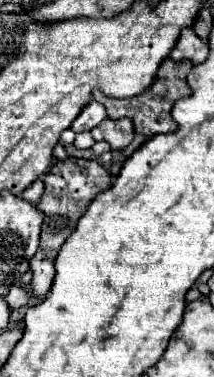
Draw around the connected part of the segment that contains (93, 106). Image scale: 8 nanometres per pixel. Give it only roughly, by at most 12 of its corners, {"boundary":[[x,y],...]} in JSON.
{"boundary":[[98,101],[82,109],[74,119],[74,133],[90,131],[100,125],[106,115]]}

